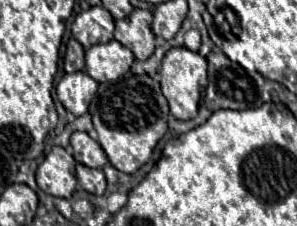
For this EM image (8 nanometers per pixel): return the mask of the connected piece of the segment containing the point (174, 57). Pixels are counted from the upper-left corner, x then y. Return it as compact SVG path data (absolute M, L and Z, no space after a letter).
M173 47L163 57L159 83L161 83L161 91L163 91L165 99L169 101L171 113L181 121L193 119L197 115L199 101L203 97L201 85L207 85L207 59L195 51L189 51L187 47Z

